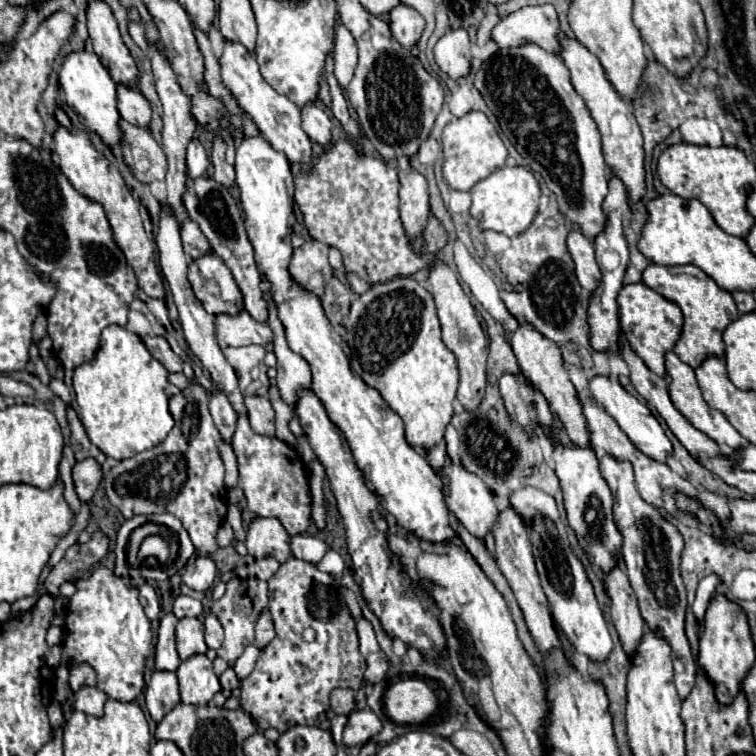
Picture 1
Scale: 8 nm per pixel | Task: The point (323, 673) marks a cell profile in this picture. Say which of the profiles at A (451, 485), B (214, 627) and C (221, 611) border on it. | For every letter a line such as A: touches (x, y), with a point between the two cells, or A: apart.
A: apart
B: apart
C: touches (268, 594)

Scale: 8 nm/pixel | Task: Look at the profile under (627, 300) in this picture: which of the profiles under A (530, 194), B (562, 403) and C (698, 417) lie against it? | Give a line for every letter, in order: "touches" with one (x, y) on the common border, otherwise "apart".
A: apart
B: apart
C: touches (665, 364)

